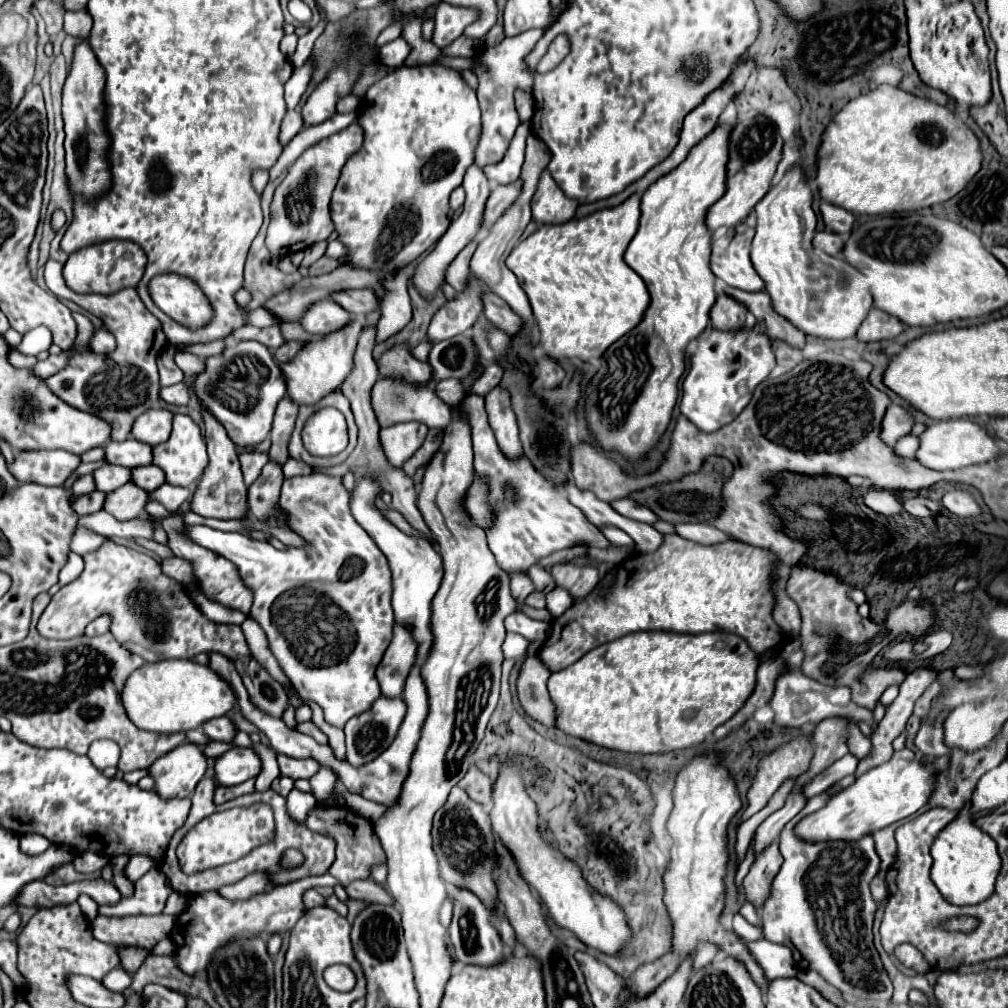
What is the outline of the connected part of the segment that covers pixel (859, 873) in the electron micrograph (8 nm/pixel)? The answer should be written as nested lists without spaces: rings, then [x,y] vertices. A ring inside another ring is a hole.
[[[848,775],[826,793],[808,799],[806,807],[782,829],[780,853],[784,863],[772,881],[766,903],[762,905],[762,929],[764,939],[798,951],[798,965],[820,973],[822,979],[842,995],[888,1003],[892,999],[892,981],[884,975],[880,963],[864,959],[862,953],[874,949],[872,921],[876,905],[870,897],[868,885],[880,869],[880,857],[874,849],[872,837],[862,837],[858,841],[808,843],[794,833],[794,827],[802,817],[822,809],[834,793],[852,783],[854,777]],[[870,975],[874,981],[870,981]]]

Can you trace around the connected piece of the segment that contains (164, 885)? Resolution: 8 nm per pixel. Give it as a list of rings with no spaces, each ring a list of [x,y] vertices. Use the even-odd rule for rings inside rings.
[[[150,869],[142,879],[136,881],[136,891],[132,897],[124,897],[110,907],[100,907],[100,913],[102,915],[158,915],[164,909],[164,903],[170,893],[172,893],[170,883],[164,879],[164,873],[158,869]]]

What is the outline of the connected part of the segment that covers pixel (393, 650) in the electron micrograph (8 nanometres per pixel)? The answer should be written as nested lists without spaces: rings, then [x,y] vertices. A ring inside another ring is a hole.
[[[402,625],[394,627],[394,641],[378,665],[376,677],[384,697],[400,697],[406,677],[416,661],[416,645]]]

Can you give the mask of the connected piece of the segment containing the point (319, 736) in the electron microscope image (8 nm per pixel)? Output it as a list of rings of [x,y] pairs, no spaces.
[[[308,721],[308,723],[298,723],[294,729],[296,729],[296,731],[300,731],[300,733],[304,733],[304,735],[314,737],[318,743],[326,743],[326,741],[328,741],[328,739],[326,739],[326,735],[324,735],[324,733],[322,733],[314,723],[310,723],[310,721]]]

